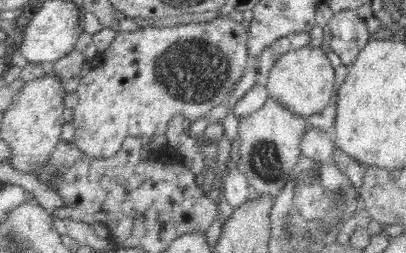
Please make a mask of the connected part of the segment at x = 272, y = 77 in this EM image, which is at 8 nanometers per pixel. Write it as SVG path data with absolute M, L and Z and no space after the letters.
M302 47L284 53L262 82L268 95L293 114L309 117L327 107L335 89L335 72L329 58L319 47Z

